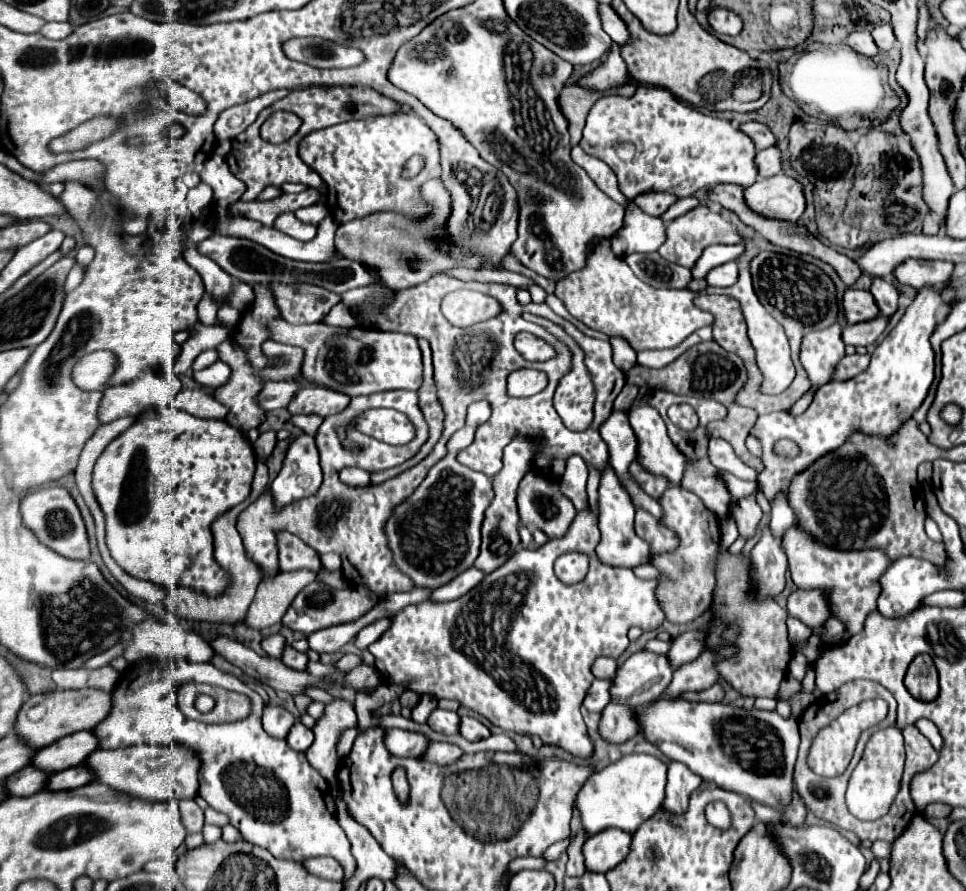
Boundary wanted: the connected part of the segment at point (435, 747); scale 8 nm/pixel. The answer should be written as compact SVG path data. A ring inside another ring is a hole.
M431 741L429 747L425 749L425 755L421 755L419 759L429 759L429 763L437 763L437 765L449 765L449 763L457 761L461 755L463 755L463 751L453 743Z

